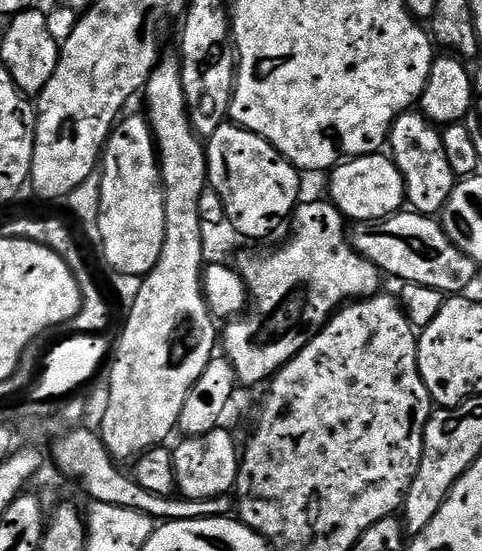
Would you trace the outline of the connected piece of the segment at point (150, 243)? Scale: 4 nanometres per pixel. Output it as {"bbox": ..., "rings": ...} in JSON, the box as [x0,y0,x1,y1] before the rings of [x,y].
{"bbox":[97,114,165,277],"rings":[[[142,114],[129,115],[116,122],[107,144],[103,146],[97,230],[108,265],[116,267],[123,275],[142,277],[157,265],[161,245],[165,245],[165,197],[155,134]]]}

